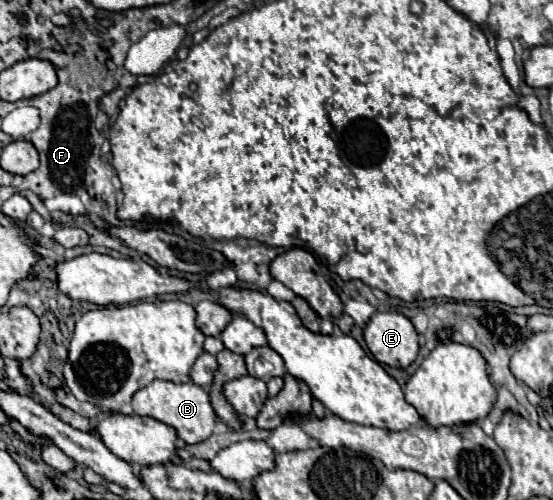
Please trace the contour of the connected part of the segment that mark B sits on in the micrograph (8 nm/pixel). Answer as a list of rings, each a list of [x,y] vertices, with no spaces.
[[[153,380],[149,386],[141,388],[133,396],[133,410],[139,416],[149,416],[167,426],[173,426],[179,438],[183,438],[187,444],[199,444],[207,440],[217,420],[217,414],[213,412],[213,406],[209,402],[209,394],[197,384],[173,384],[173,382]]]

